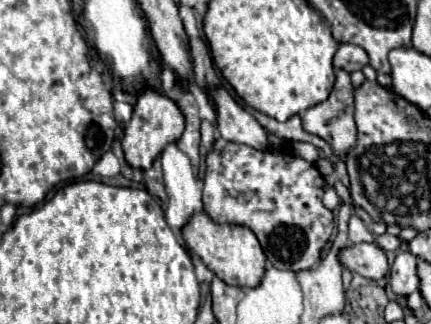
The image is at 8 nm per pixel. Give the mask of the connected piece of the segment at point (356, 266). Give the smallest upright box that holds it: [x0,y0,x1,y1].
[338,243,388,281]

